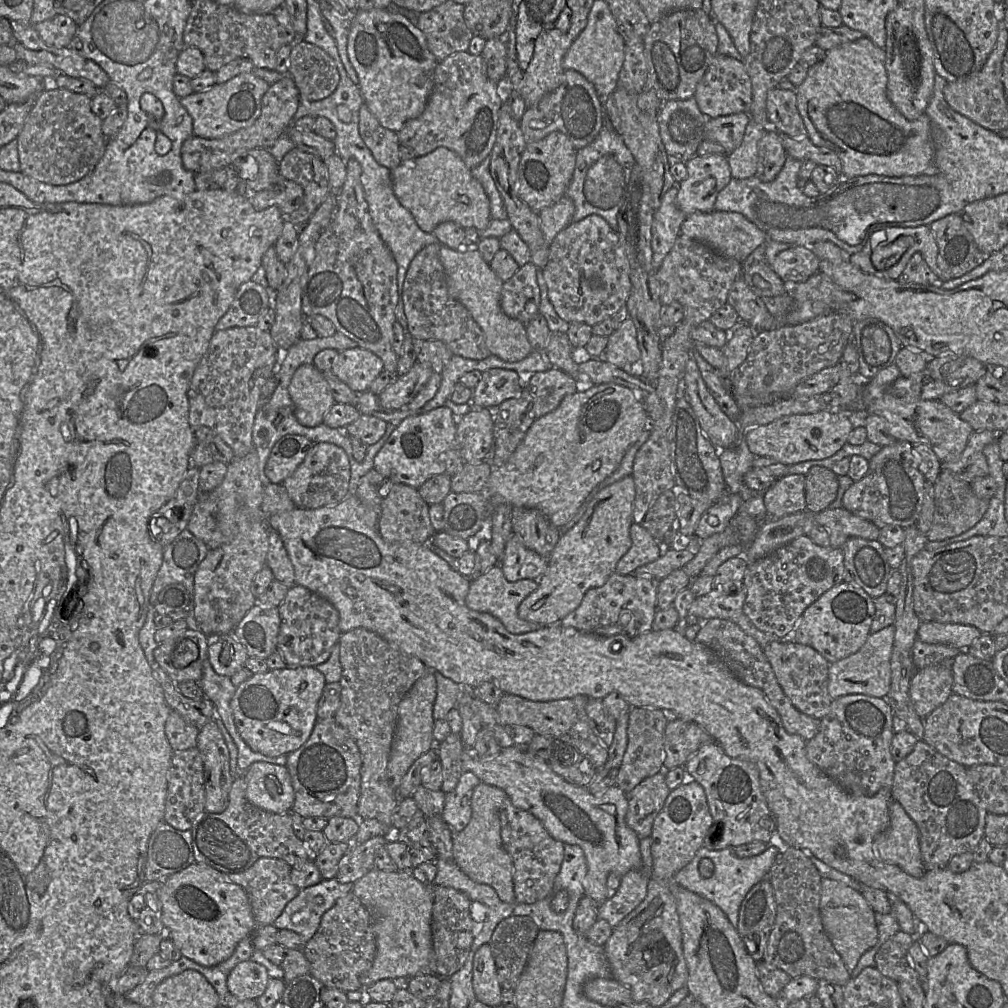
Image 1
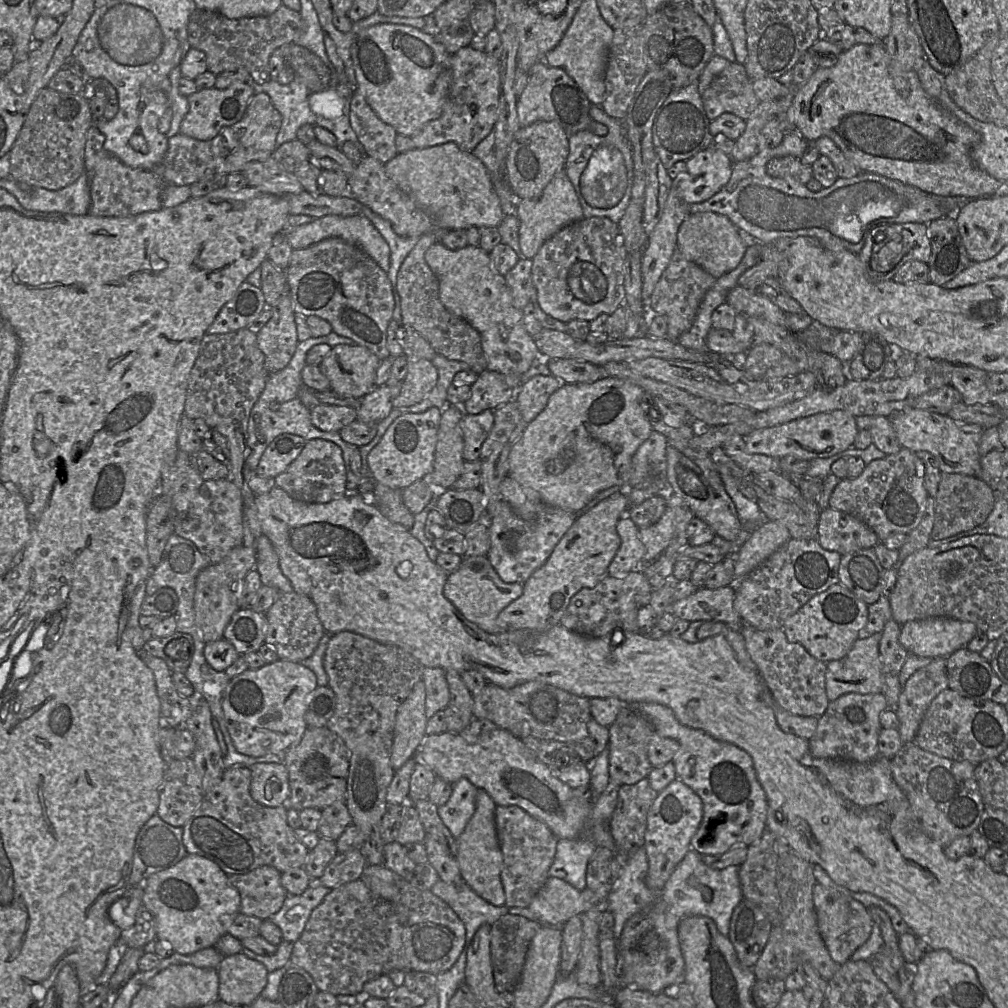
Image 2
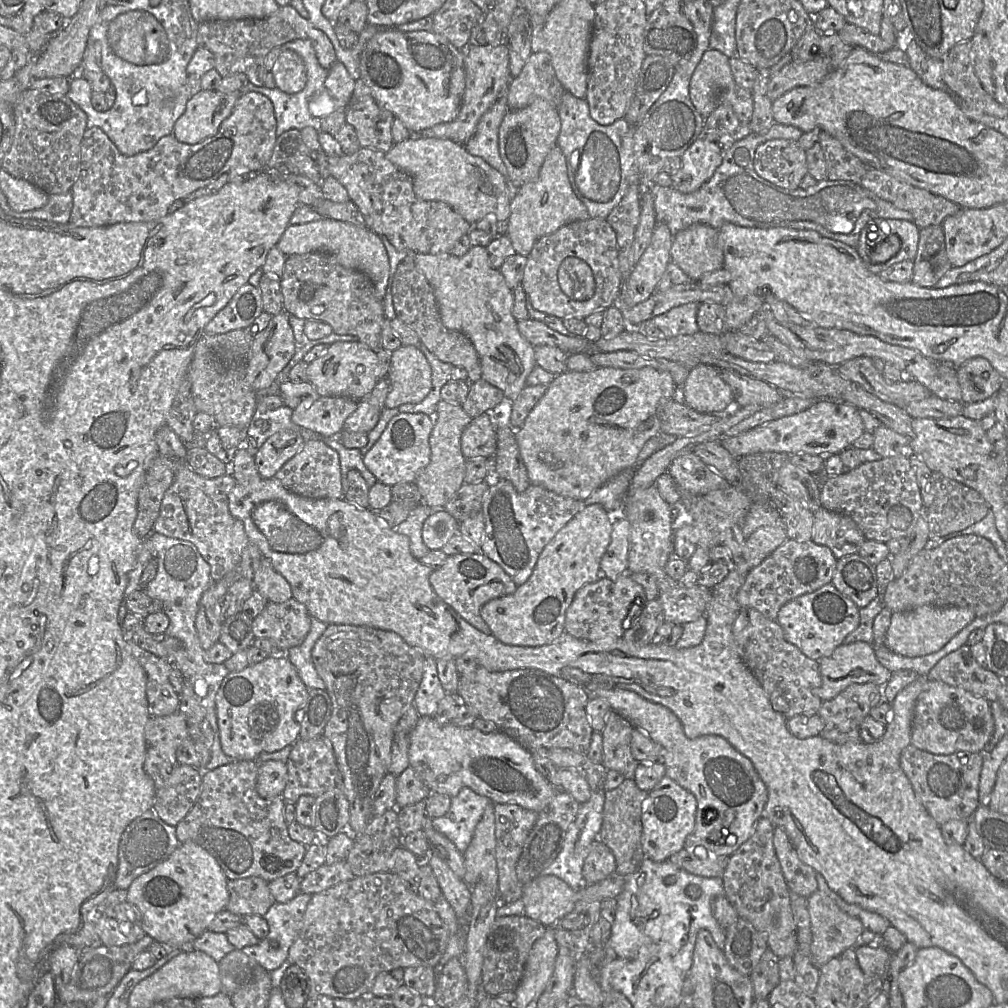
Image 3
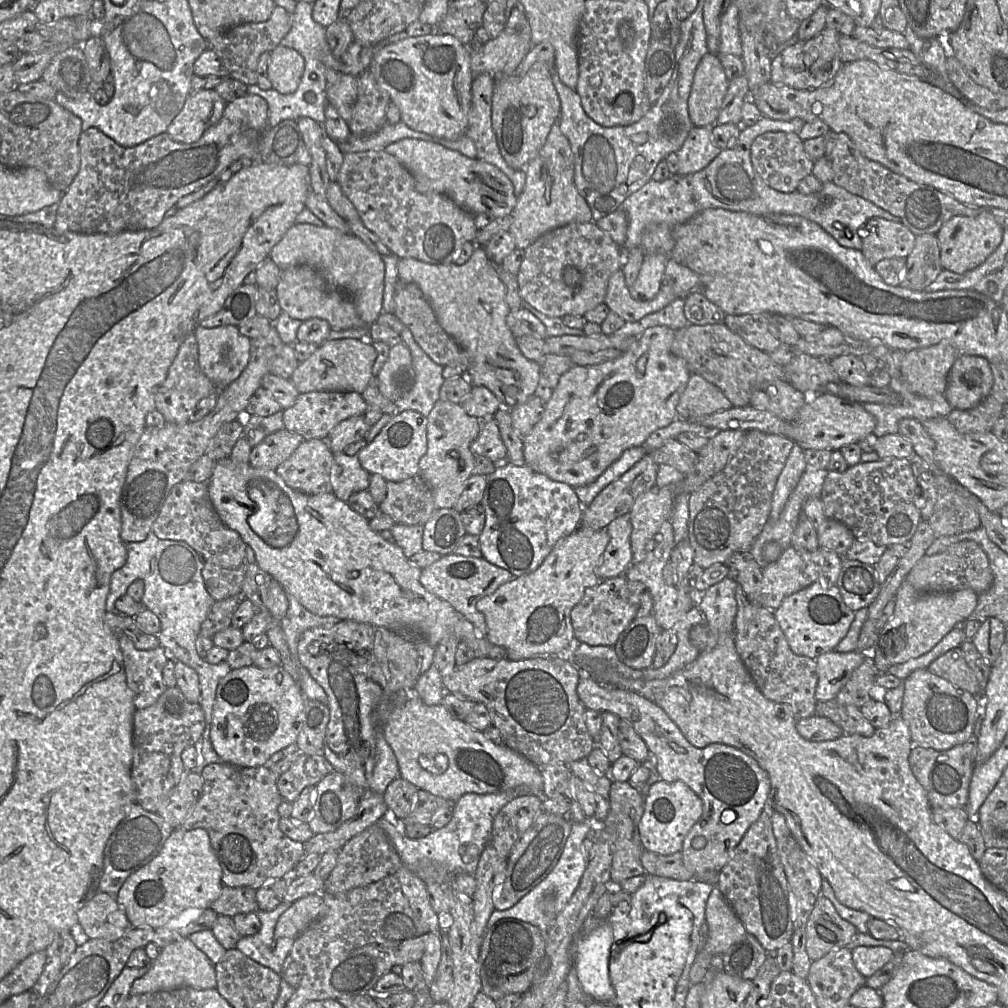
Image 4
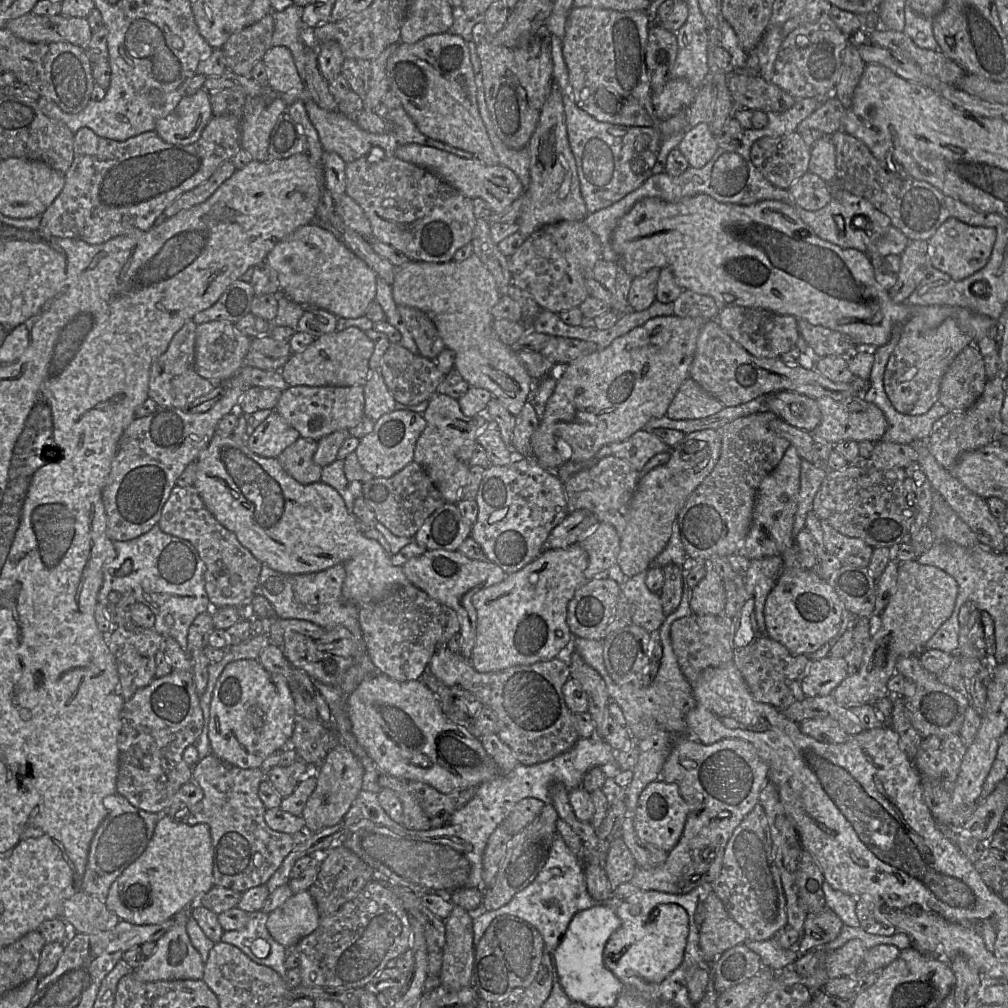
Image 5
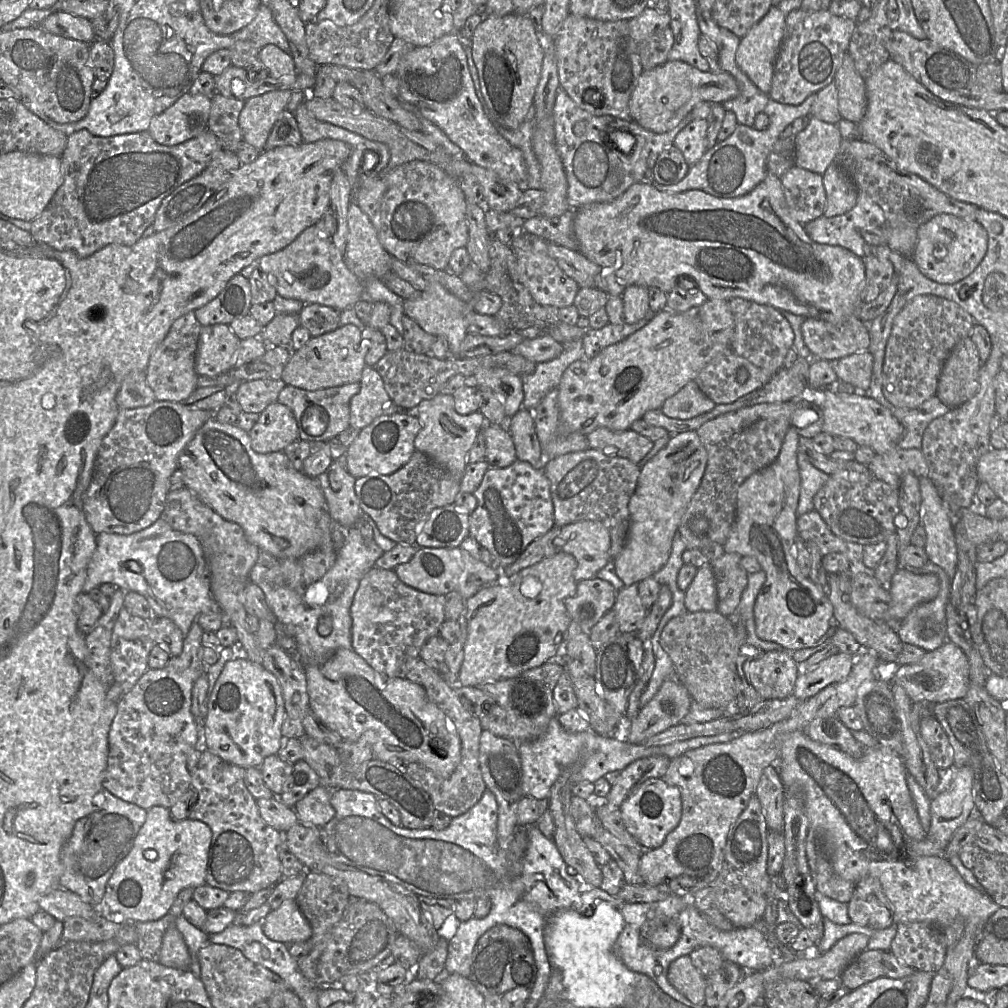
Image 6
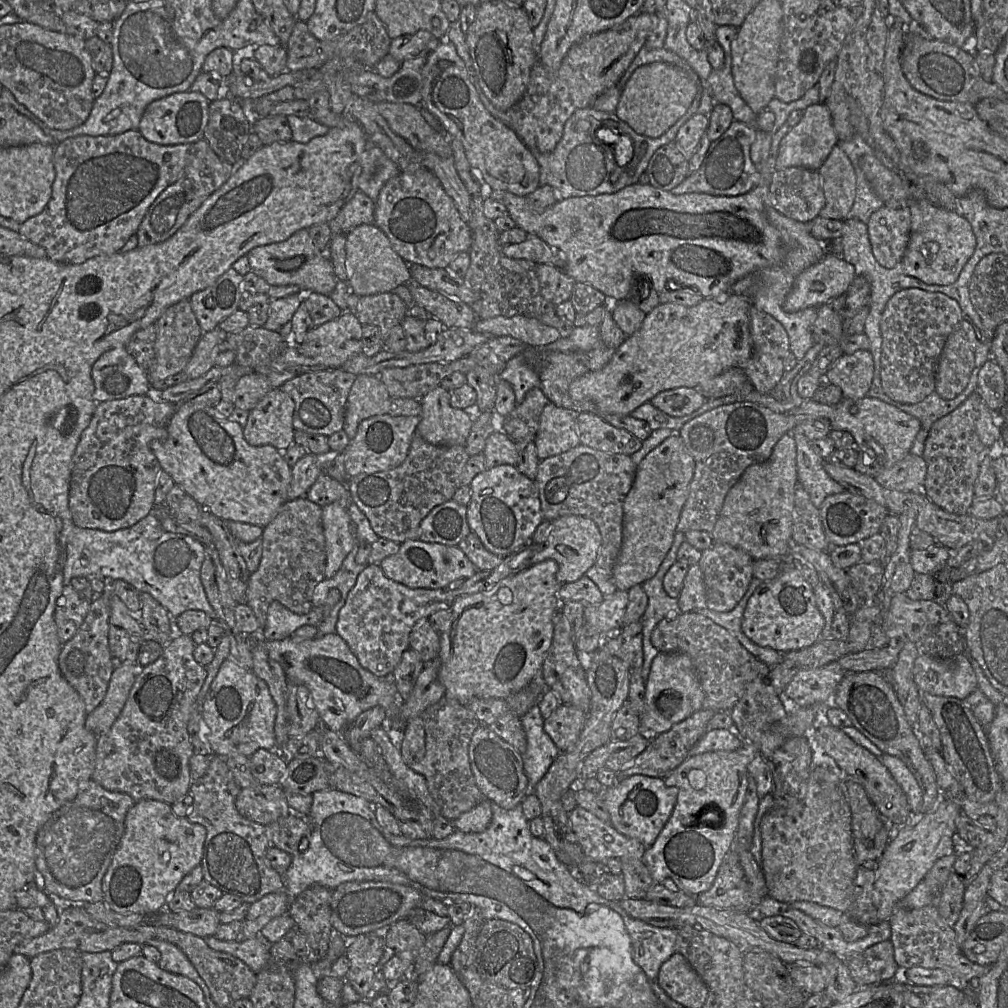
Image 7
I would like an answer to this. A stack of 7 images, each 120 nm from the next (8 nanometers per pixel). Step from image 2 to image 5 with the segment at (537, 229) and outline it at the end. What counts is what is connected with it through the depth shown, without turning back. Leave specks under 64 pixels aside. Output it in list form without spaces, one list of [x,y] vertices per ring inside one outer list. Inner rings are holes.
[[[554,80],[527,149],[530,155],[530,184],[523,192],[523,205],[517,221],[523,238],[545,225],[570,220],[583,221],[588,211],[580,192],[576,163],[569,146],[562,96]]]

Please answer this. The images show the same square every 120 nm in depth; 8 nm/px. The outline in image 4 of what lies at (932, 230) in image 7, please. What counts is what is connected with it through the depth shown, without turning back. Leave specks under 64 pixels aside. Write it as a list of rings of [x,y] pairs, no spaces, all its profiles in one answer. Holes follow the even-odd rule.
[[[982,211],[974,217],[954,216],[950,218],[936,233],[943,269],[963,274],[978,267],[998,248],[1003,233],[1004,228],[990,211]]]

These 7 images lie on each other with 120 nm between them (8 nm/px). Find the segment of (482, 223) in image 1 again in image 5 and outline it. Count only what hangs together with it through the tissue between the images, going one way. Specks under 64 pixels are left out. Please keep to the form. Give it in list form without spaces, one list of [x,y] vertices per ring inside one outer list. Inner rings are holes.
[[[417,143],[398,146],[395,156],[434,172],[471,200],[483,199],[490,206],[492,213],[502,213],[524,192],[520,180],[510,169],[501,165],[488,166],[477,158],[466,159],[447,151]]]

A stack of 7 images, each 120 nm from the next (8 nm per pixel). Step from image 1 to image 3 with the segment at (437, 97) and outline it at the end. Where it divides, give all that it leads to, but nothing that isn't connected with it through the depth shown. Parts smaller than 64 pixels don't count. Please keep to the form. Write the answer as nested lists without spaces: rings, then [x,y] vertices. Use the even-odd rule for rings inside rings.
[[[506,42],[486,46],[469,44],[462,48],[461,52],[465,69],[465,90],[459,113],[450,122],[440,123],[423,130],[422,136],[423,138],[449,139],[466,148],[466,143],[475,133],[479,120],[499,98],[505,96],[513,77],[509,69],[510,56]]]

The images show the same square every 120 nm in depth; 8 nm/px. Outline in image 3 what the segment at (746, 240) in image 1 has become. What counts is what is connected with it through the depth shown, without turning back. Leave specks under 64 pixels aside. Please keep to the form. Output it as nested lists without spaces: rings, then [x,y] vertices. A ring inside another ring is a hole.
[[[696,223],[678,232],[671,247],[671,261],[692,281],[723,268],[724,254],[718,242],[718,229]]]

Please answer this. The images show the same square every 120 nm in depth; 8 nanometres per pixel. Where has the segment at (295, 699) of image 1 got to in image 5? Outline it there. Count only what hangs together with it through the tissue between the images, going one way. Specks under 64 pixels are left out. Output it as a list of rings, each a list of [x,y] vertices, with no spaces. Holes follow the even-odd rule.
[[[258,659],[231,661],[213,690],[208,726],[211,751],[233,766],[259,768],[265,759],[290,742],[296,716],[294,700],[284,676],[268,672]]]

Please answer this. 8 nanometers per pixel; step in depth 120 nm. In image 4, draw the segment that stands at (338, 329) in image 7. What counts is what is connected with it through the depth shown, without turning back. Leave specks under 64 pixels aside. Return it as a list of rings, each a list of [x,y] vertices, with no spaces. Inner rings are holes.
[[[352,338],[326,340],[309,358],[300,362],[290,380],[300,393],[331,391],[357,392],[362,395],[374,381],[372,367],[375,359],[376,351],[370,343]]]

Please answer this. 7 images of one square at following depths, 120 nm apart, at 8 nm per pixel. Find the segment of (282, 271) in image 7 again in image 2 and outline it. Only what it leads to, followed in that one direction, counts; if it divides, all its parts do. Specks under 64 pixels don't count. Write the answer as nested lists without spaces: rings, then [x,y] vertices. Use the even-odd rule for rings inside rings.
[[[327,215],[313,219],[310,223],[286,230],[286,238],[293,250],[307,248],[321,240],[331,237],[341,238],[348,243],[359,247],[369,255],[385,272],[390,269],[390,248],[373,223],[364,215],[339,216]]]

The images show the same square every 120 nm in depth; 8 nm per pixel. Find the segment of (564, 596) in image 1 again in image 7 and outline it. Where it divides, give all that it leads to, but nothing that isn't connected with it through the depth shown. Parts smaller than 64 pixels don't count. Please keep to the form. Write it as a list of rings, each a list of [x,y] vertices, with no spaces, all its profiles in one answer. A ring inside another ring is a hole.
[[[546,559],[502,579],[492,589],[461,595],[454,600],[447,629],[438,633],[438,679],[445,688],[445,698],[455,699],[463,705],[473,698],[506,699],[525,688],[542,671],[542,664],[552,643],[553,617],[558,609],[562,610],[563,605],[558,595],[561,584],[556,580],[557,571],[557,562]]]

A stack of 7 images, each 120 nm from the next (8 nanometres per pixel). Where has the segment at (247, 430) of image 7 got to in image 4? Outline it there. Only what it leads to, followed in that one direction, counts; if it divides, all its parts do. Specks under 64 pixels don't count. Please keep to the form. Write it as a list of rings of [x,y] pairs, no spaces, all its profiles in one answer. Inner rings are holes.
[[[285,428],[276,431],[251,449],[249,464],[258,469],[275,470],[303,441],[300,434]]]

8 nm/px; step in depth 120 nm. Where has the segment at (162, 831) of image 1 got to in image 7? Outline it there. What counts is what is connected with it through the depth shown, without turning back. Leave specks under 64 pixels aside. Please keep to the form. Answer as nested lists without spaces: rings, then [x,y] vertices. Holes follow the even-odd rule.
[[[91,779],[75,799],[56,810],[39,830],[36,837],[36,868],[43,881],[43,889],[53,897],[55,905],[96,903],[104,900],[102,879],[123,837],[126,814],[135,803],[130,795],[107,790]]]

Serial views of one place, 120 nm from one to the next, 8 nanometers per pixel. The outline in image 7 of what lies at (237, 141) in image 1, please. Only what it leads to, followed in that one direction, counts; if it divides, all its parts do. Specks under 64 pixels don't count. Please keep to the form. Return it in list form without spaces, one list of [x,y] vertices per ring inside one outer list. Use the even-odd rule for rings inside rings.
[[[138,129],[118,135],[81,135],[57,143],[53,153],[55,179],[51,198],[44,210],[21,223],[17,232],[43,247],[47,257],[58,263],[81,264],[93,257],[117,253],[132,235],[136,235],[156,198],[182,176],[191,145],[159,145],[146,140]]]

